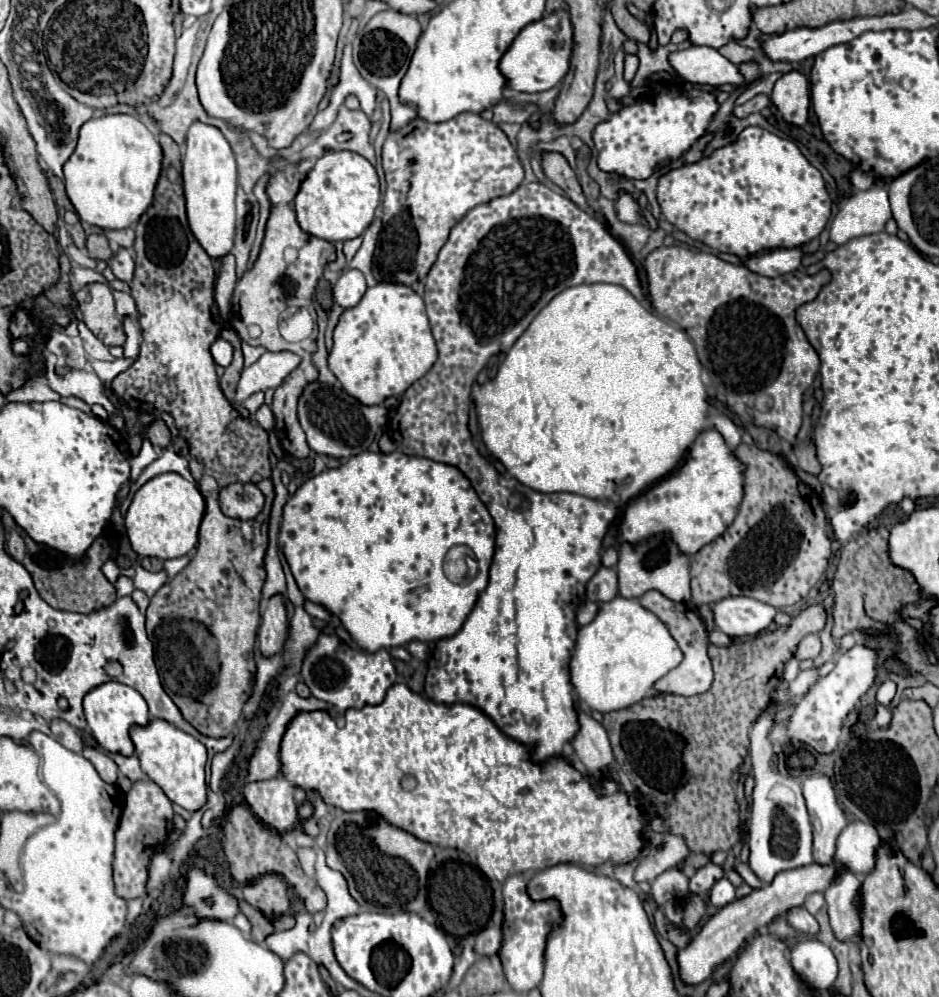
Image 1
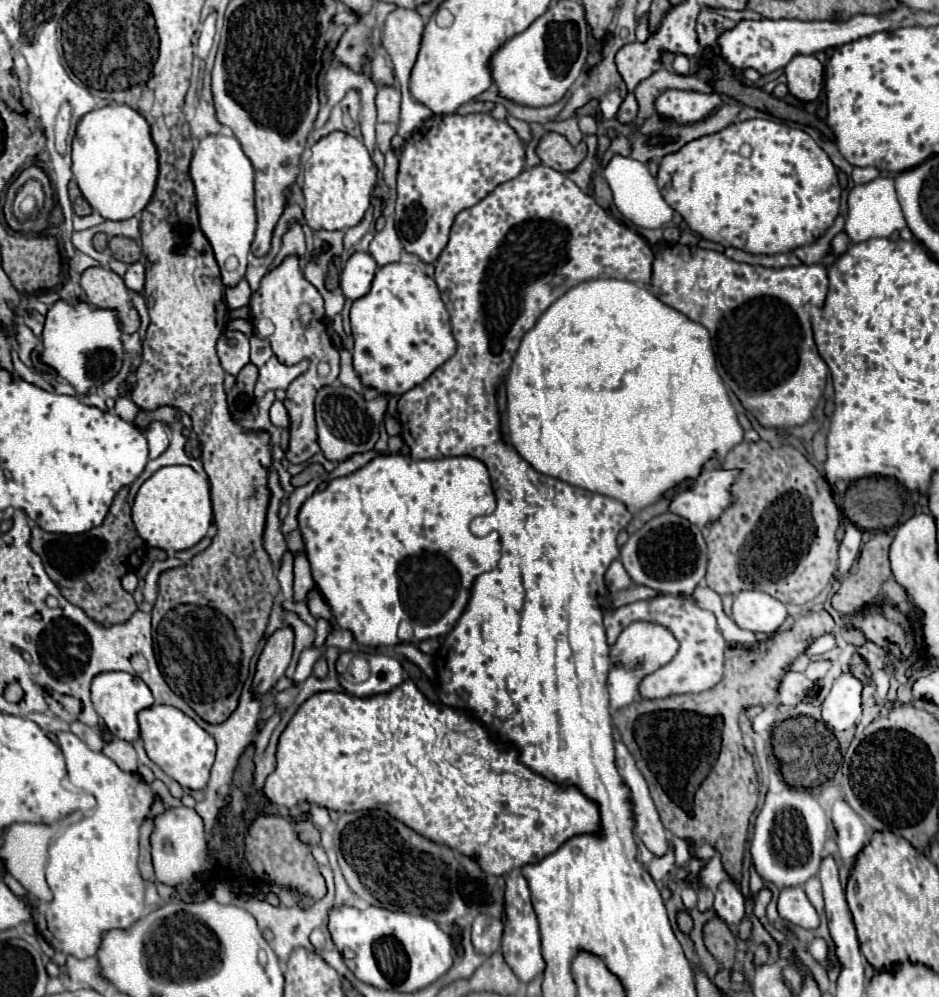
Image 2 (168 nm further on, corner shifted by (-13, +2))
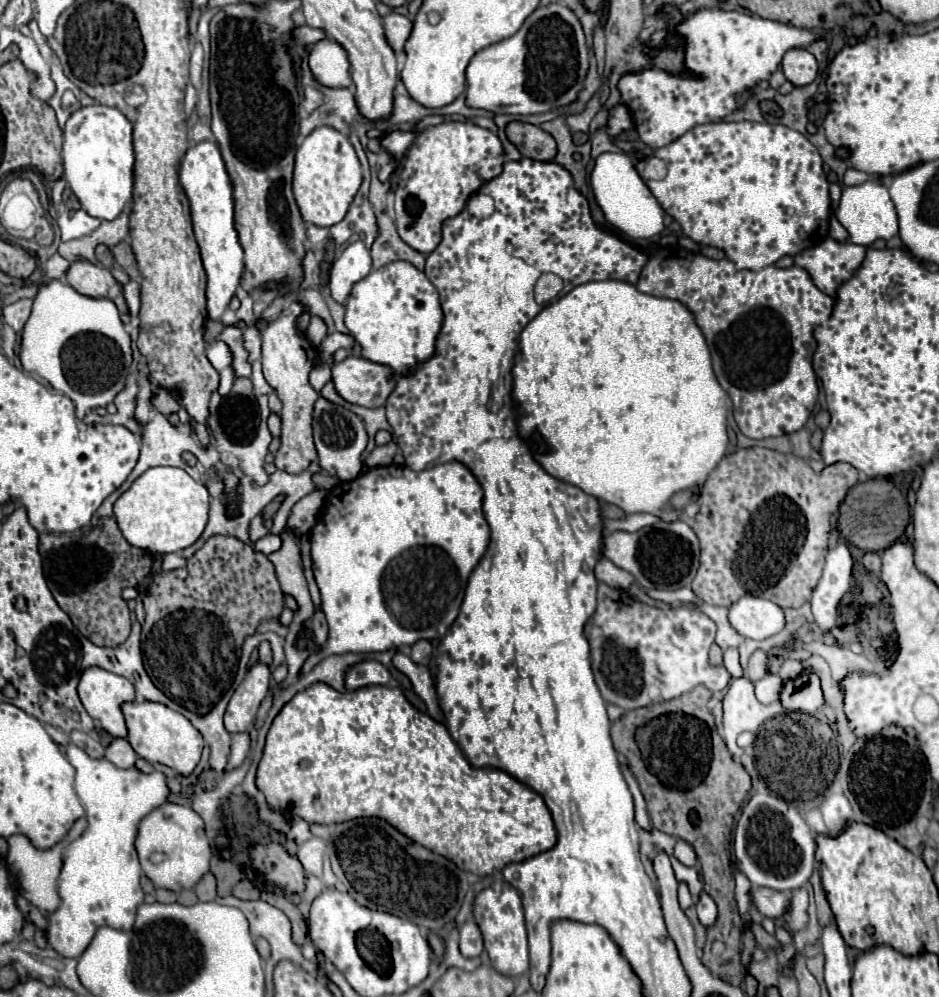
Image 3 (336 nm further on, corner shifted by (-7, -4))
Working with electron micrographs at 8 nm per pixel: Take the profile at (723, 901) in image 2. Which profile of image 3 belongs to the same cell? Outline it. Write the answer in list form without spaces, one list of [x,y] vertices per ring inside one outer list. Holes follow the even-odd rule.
[[[704,892],[700,894],[700,900],[698,900],[696,908],[698,908],[698,918],[704,926],[712,926],[716,922],[718,908],[716,908],[716,902],[708,894],[704,894]]]

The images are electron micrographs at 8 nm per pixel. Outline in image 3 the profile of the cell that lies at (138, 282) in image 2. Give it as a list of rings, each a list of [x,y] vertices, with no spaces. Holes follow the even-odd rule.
[[[130,280],[128,284],[122,286],[124,288],[124,298],[126,298],[126,304],[130,308],[130,316],[136,318],[138,316],[138,310],[140,310],[140,284],[136,280]]]

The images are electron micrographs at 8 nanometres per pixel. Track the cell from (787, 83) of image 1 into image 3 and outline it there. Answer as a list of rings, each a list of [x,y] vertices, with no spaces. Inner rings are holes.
[[[792,48],[782,58],[782,72],[794,86],[808,86],[818,74],[818,62],[806,48]]]

